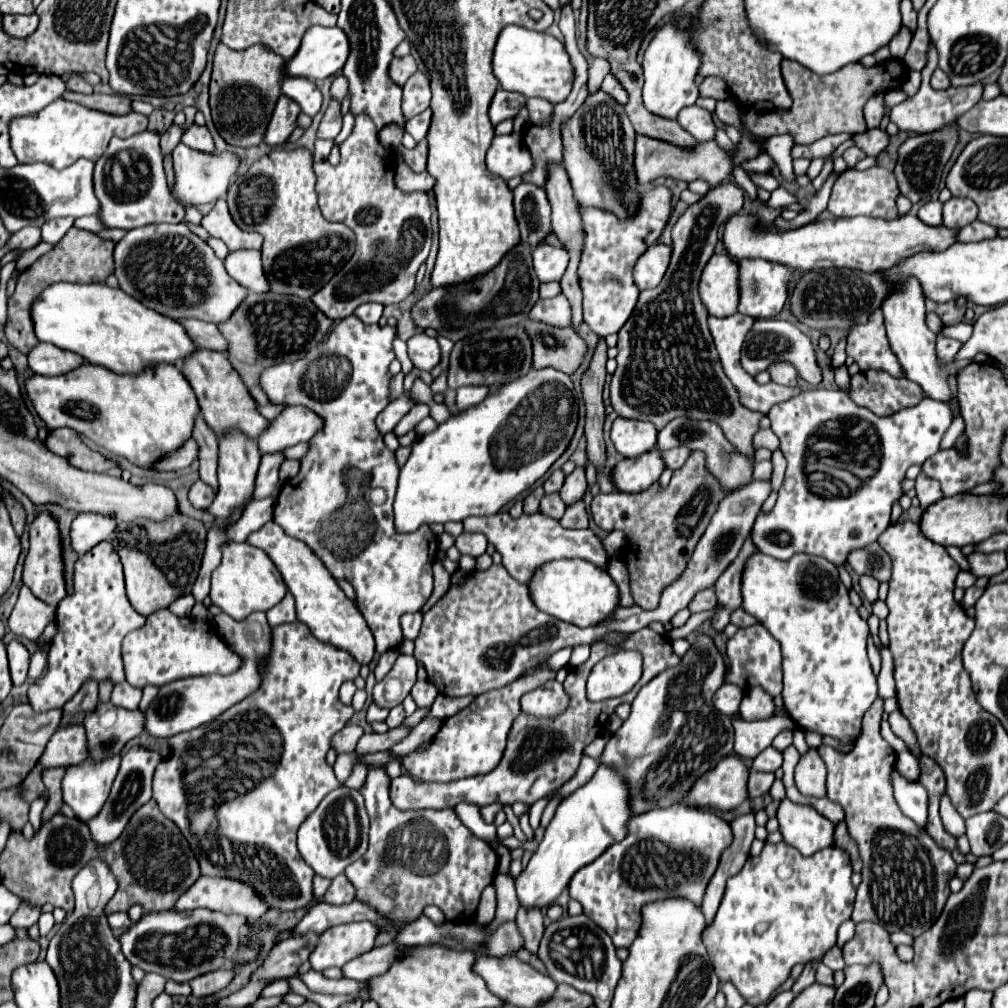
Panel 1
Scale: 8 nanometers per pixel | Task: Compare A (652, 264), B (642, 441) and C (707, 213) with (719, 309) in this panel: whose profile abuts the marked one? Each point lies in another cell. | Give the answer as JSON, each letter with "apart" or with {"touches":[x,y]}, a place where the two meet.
{"A":"apart","B":"apart","C":{"touches":[698,285]}}

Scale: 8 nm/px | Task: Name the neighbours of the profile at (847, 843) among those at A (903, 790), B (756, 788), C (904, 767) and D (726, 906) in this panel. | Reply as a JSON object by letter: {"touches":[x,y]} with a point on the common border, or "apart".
{"A":"apart","B":"apart","C":"apart","D":{"touches":[847,853]}}

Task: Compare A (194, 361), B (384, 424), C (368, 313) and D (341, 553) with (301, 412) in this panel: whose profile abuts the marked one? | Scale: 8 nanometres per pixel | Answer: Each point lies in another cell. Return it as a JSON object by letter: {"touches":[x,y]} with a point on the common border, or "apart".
{"A":{"touches":[264,431]},"B":"apart","C":"apart","D":{"touches":[315,413]}}

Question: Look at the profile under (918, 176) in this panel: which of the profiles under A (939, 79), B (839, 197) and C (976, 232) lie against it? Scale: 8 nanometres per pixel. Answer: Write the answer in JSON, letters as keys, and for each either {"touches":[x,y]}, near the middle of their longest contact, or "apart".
{"A":"apart","B":{"touches":[895,179]},"C":"apart"}

